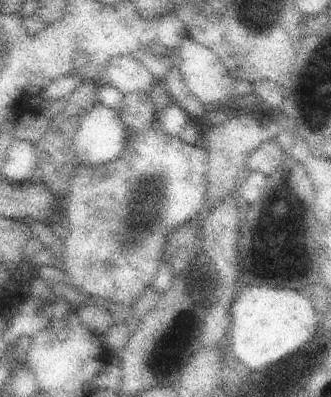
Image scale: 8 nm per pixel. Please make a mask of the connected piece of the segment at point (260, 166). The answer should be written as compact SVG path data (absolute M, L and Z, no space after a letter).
M271 136L255 152L251 152L245 172L261 172L269 178L277 168L285 164L285 158L287 158L287 152L279 146L277 138Z

